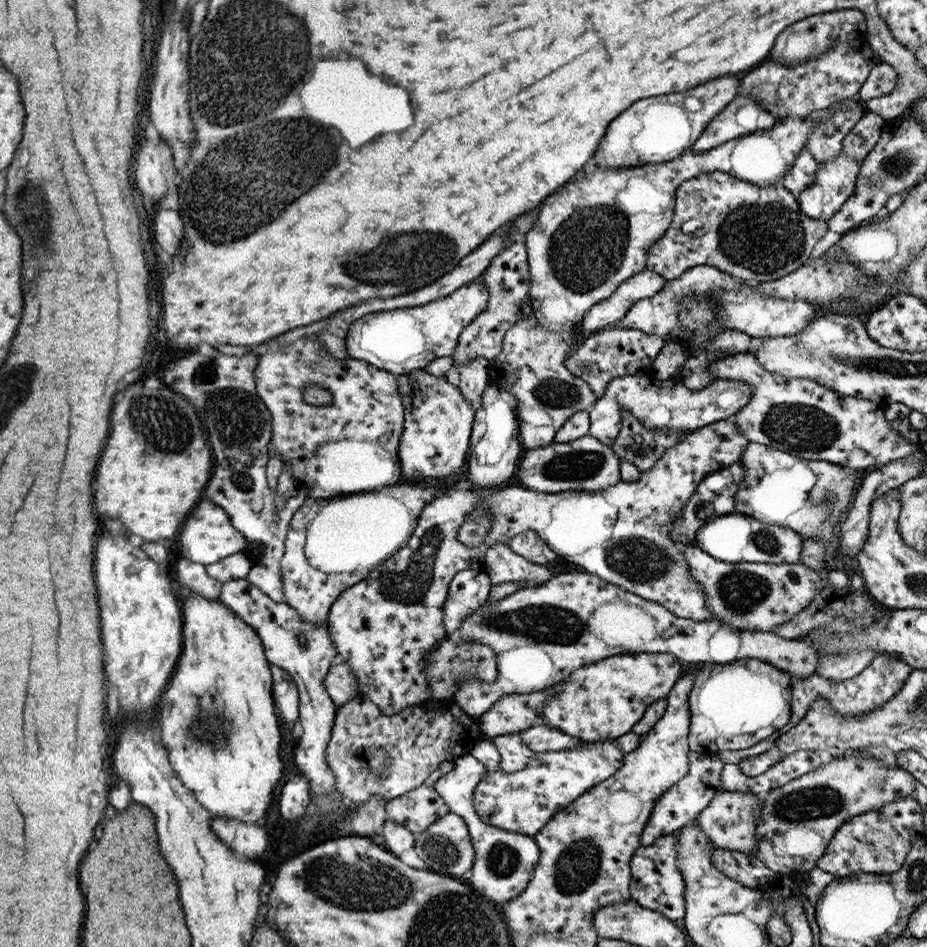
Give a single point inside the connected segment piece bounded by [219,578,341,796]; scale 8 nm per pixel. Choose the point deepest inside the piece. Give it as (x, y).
(289, 642)

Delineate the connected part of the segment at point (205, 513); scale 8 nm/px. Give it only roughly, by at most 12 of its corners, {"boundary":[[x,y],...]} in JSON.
{"boundary":[[204,500],[180,534],[182,554],[205,566],[249,541],[224,508]]}

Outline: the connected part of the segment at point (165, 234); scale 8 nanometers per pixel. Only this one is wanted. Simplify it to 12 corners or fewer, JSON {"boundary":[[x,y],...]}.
{"boundary":[[158,208],[154,238],[170,256],[184,240],[184,222],[174,210]]}

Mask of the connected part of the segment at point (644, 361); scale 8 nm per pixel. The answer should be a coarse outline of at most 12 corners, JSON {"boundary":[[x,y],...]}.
{"boundary":[[613,325],[564,364],[599,399],[611,379],[648,379],[665,343]]}

